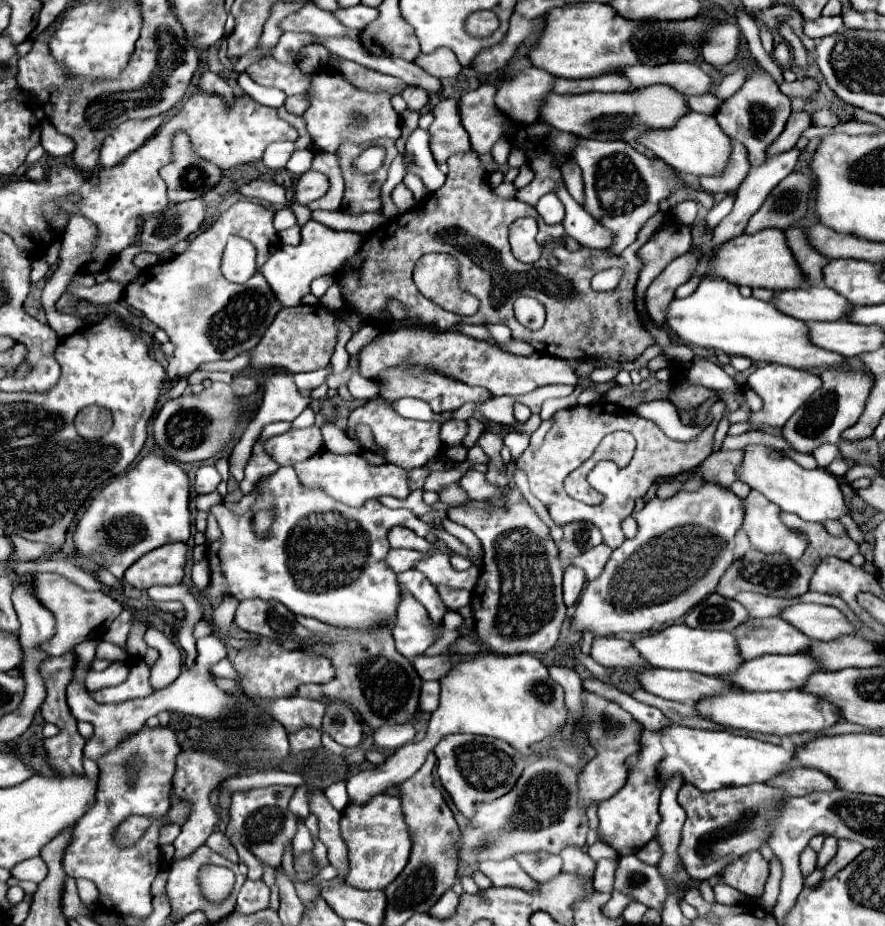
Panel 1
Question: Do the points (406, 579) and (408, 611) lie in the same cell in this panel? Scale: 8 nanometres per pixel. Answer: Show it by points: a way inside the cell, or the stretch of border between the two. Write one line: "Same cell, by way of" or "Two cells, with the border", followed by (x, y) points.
Two cells, with the border (403, 590), (410, 593), (412, 597), (415, 597), (423, 604), (426, 611), (430, 614), (432, 621), (441, 624)

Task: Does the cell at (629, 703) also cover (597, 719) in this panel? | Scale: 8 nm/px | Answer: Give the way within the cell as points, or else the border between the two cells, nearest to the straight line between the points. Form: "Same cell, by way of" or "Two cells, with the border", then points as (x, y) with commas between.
Two cells, with the border (583, 690), (597, 693), (615, 702), (615, 704), (621, 705), (636, 718), (636, 721), (639, 721), (644, 726), (645, 730)

